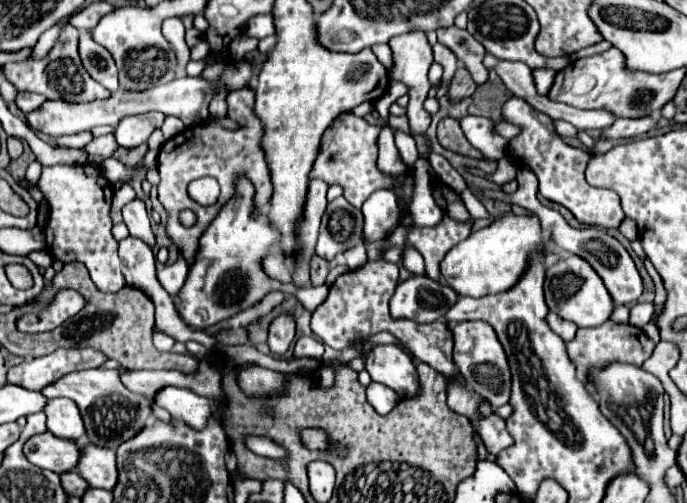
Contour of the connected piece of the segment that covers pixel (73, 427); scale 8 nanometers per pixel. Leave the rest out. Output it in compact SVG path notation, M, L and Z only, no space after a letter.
M53 398L45 404L47 414L47 430L59 438L71 438L77 440L85 434L83 420L79 414L79 408L69 398Z

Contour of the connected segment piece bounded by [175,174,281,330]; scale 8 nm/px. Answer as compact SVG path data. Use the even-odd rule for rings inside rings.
M237 174L235 194L223 204L221 212L209 224L209 228L201 236L201 248L197 250L197 260L189 266L189 274L185 284L177 292L177 312L195 330L203 330L215 326L223 320L233 318L237 312L255 306L265 294L273 290L281 290L281 282L273 280L265 274L261 262L269 254L271 246L281 240L277 228L269 224L269 218L255 208L255 192L251 180ZM205 308L209 318L203 320L197 310Z

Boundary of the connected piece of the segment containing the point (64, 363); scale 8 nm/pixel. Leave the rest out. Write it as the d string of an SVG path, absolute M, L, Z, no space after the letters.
M59 348L57 352L51 352L37 360L13 366L7 372L7 382L21 384L21 388L29 390L41 390L43 386L59 380L69 372L99 368L105 360L107 358L103 356L103 352L95 348Z

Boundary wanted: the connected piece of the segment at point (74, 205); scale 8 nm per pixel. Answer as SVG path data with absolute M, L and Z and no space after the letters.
M62 164L43 167L37 188L49 206L45 238L51 254L59 260L83 262L91 274L93 284L101 292L121 290L125 286L125 278L121 274L121 260L117 256L117 242L111 236L109 218L113 186L103 176L103 172L89 164L81 168Z

